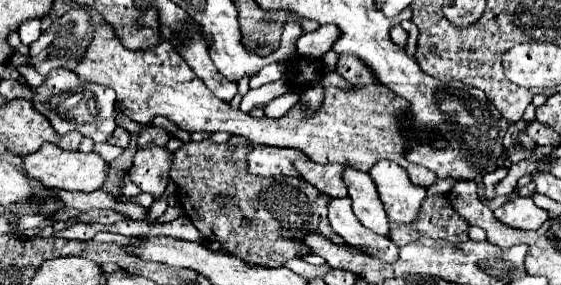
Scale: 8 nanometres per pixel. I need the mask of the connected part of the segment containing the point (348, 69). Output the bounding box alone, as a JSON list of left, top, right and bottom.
[335,53,375,87]

